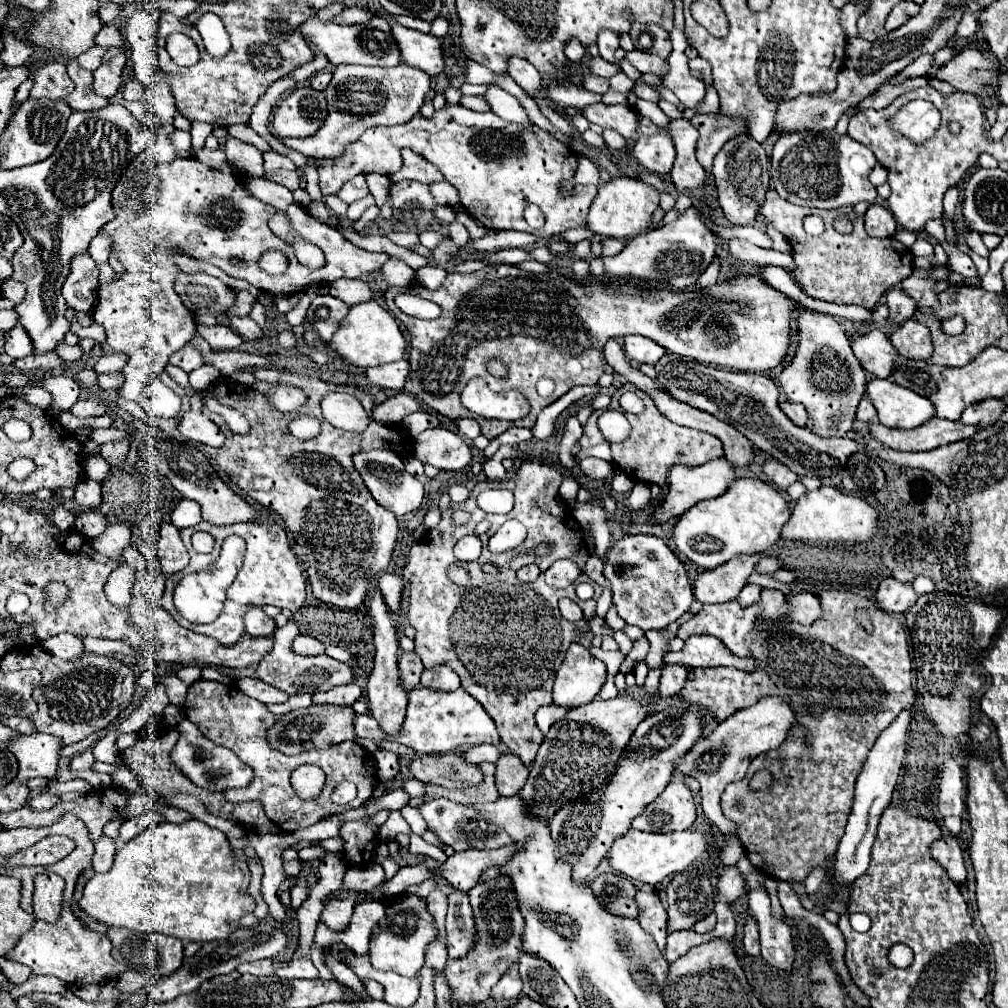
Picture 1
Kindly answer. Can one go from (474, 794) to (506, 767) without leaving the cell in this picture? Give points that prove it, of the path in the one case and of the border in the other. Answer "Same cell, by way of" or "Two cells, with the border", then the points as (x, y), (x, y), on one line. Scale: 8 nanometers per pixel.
Two cells, with the border (495, 763), (496, 772), (494, 781), (495, 786), (499, 791), (500, 797)

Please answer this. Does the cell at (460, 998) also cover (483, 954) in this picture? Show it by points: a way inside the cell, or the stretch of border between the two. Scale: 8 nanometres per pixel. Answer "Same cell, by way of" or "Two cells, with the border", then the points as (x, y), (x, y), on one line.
Same cell, by way of (467, 974)

